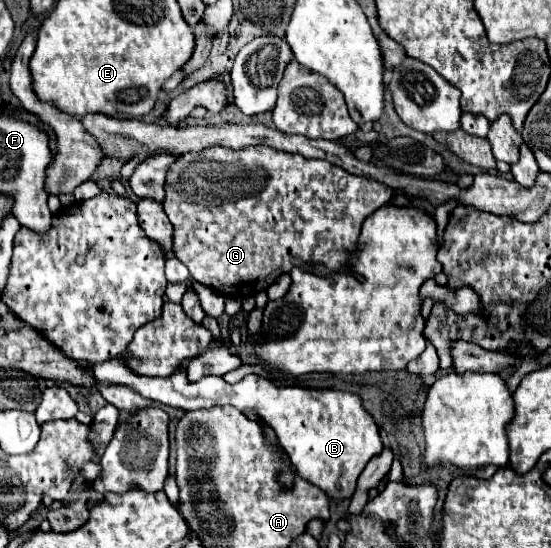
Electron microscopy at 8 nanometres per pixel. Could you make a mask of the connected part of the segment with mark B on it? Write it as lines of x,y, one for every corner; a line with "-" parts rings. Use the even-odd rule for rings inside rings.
113,358
105,364
89,364
81,362
81,366
89,368
91,374
99,382
115,382
131,388
131,382
145,382
143,394
153,402
179,408
179,410
197,410
197,408
213,408
231,404
239,410
257,410
261,420
271,426
279,438
279,444
285,448
289,460
297,468
297,474
321,488
331,500
343,502
349,500
359,474
367,466
367,462
381,454
383,442
379,436
379,428
371,414
363,408
361,398
349,392
333,392
333,390
307,390
301,386
281,386
277,388
273,382
249,374
237,384
227,384
219,376
205,376
203,380
189,384
185,378
185,370
175,370
169,378
145,378
129,370
121,358

